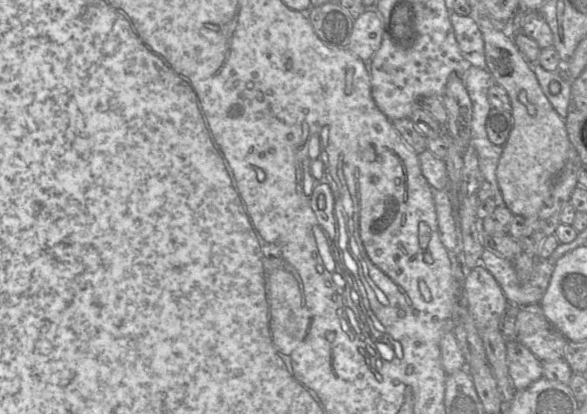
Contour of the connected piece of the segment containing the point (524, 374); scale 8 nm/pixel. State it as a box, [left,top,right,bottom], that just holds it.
[507,339,543,391]

